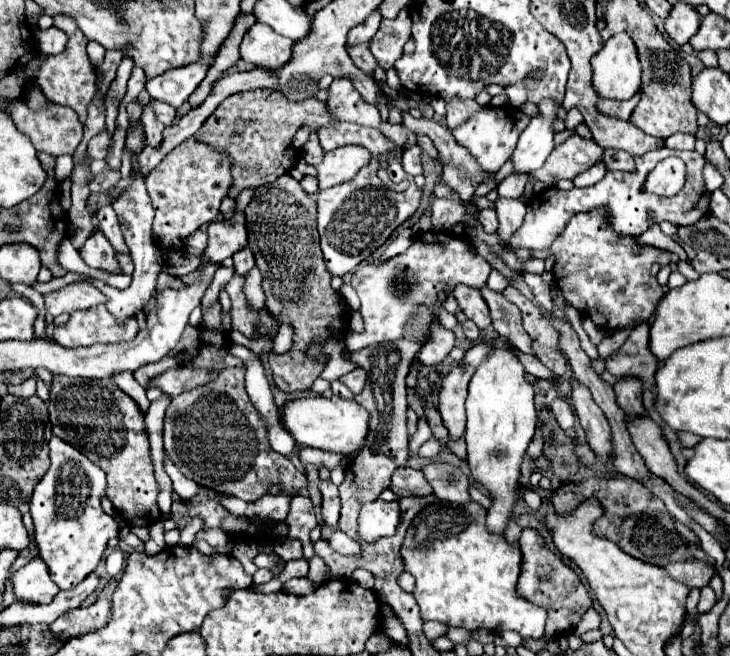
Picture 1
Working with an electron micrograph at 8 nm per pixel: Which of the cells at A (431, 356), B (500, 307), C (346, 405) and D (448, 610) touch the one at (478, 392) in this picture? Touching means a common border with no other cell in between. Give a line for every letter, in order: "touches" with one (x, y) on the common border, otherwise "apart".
A: apart
B: touches (508, 340)
C: apart
D: touches (487, 526)

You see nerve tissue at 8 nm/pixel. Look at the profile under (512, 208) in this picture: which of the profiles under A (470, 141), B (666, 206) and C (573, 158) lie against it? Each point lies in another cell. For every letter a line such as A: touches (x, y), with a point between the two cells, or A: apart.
A: apart
B: touches (520, 225)
C: apart

